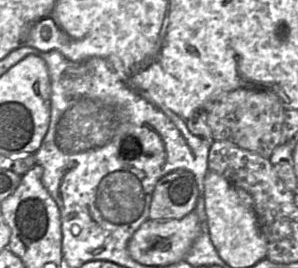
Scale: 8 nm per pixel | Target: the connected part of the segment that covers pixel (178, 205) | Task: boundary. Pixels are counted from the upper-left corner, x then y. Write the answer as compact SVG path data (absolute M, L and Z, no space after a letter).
M184 169L161 177L155 185L149 209L151 220L181 219L192 212L198 200L198 185L192 172Z

